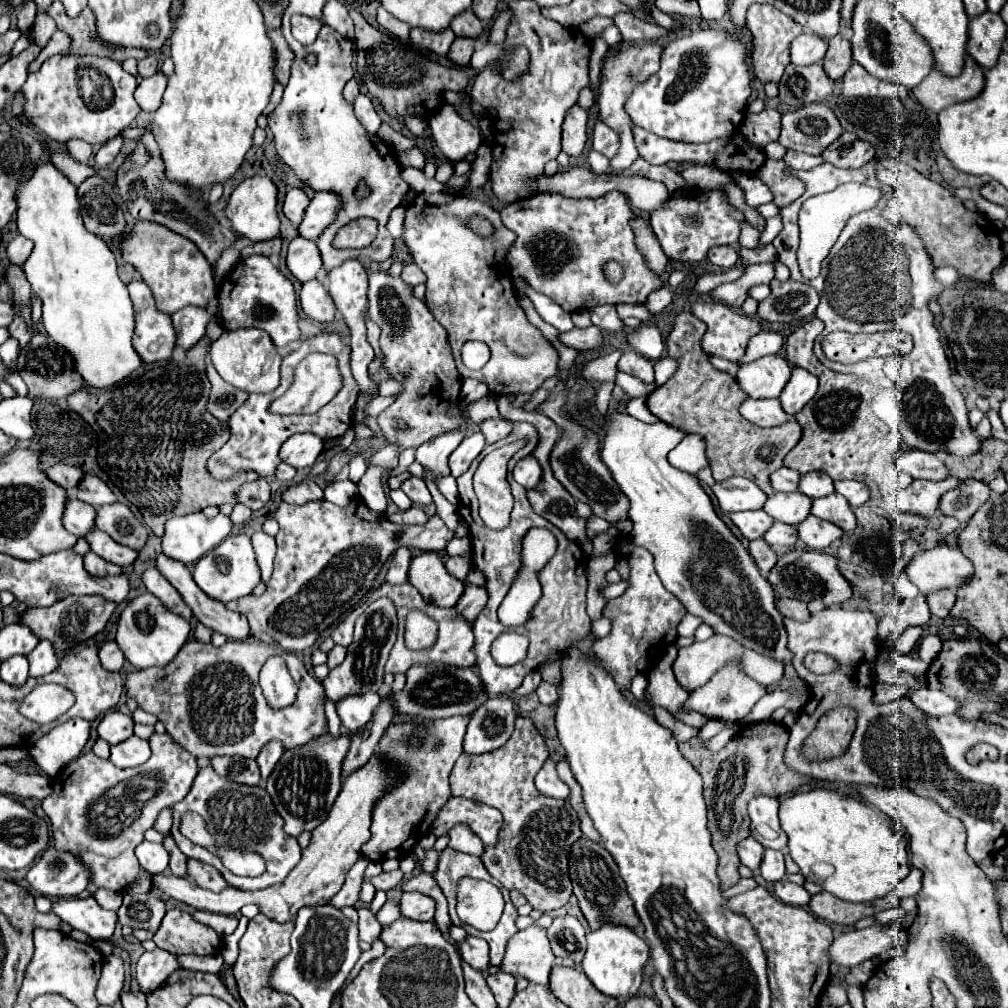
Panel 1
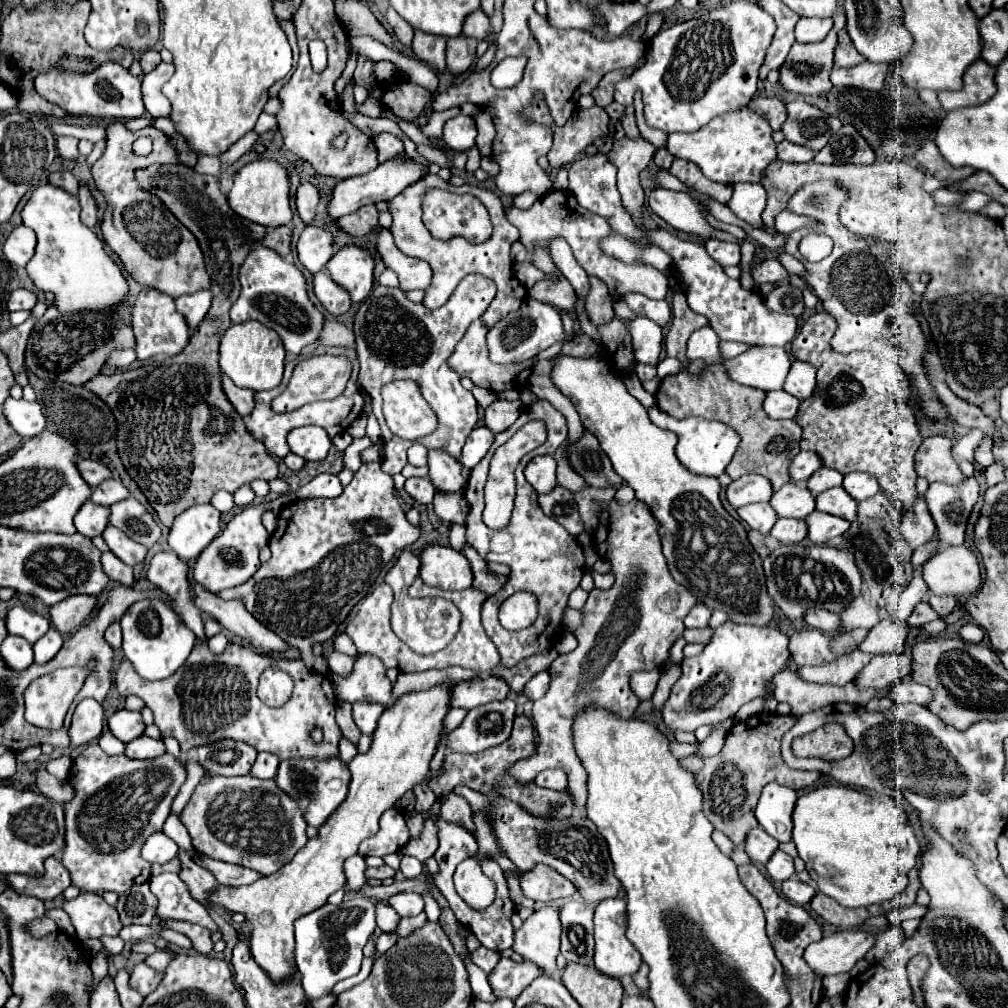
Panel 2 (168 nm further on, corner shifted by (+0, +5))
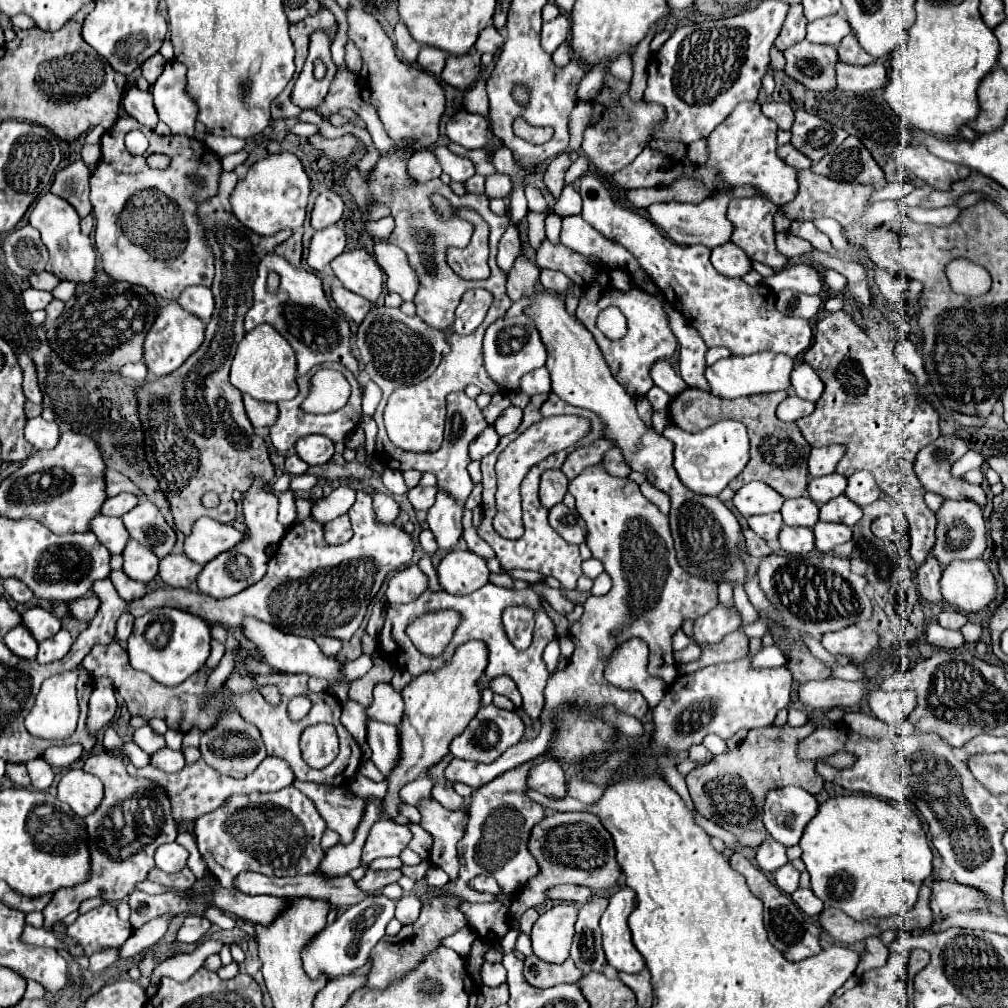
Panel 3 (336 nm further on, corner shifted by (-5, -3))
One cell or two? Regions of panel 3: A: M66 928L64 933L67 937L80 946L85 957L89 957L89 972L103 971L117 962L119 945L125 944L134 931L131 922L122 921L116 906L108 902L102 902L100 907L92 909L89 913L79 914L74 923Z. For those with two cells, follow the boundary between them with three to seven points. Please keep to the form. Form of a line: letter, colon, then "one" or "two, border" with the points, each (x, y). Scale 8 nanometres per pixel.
A: two, border (117, 948), (99, 950), (89, 957)

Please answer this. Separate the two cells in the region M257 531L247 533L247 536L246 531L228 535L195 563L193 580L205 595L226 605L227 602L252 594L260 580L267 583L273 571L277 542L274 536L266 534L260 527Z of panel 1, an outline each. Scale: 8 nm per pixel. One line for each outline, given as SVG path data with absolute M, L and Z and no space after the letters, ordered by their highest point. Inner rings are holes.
M260 527L257 531L251 532L251 541L261 570L261 580L267 583L273 571L277 542L274 536L266 534Z
M246 531L228 535L198 563L195 563L193 580L197 587L205 595L210 596L213 600L219 600L224 605L237 598L247 596L247 594L252 594L255 586L261 580L261 570L251 541L251 534L247 533L246 536L245 533Z

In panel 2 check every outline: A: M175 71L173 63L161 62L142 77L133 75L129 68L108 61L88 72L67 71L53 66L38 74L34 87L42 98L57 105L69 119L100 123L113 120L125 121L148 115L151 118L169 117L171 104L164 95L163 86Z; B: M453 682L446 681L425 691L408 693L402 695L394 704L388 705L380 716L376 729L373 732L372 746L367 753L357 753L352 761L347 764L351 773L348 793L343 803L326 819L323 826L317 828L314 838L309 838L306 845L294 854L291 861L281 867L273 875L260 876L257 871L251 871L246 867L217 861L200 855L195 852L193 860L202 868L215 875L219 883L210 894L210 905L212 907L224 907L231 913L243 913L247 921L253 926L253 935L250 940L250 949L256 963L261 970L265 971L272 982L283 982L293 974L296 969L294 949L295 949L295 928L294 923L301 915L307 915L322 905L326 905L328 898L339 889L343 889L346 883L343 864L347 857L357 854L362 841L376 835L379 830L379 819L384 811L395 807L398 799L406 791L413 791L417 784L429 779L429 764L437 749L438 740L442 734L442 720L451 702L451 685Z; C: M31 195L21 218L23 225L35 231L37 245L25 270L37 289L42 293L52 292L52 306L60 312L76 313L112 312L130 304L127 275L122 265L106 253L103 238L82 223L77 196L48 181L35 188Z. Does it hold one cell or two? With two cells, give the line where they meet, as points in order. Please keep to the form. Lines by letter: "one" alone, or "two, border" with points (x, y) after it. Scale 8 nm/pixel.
A: two, border (141, 77), (140, 96), (146, 114)
B: two, border (261, 876), (249, 884), (239, 886), (218, 884)
C: one

